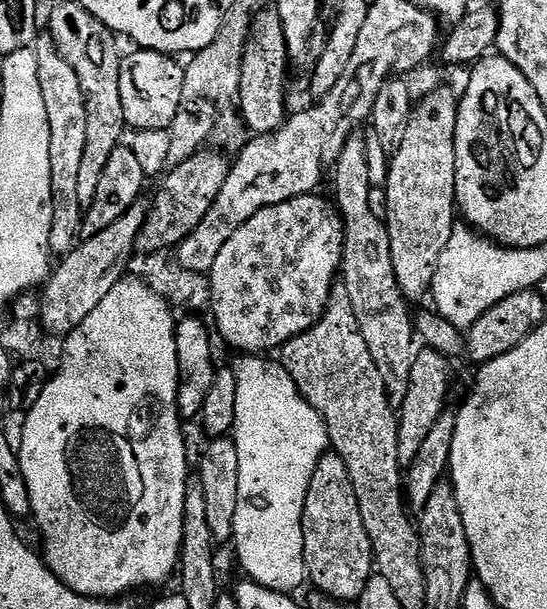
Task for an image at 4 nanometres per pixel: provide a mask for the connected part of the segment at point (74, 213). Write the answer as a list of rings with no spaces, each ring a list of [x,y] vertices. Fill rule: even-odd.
[[[50,33],[36,37],[33,49],[37,56],[37,76],[41,80],[41,97],[45,100],[45,112],[49,112],[49,176],[53,224],[49,228],[49,248],[52,255],[62,256],[74,250],[83,233],[81,200],[77,200],[80,184],[81,160],[85,156],[85,132],[87,131],[87,101],[81,92],[81,80],[61,56]]]

